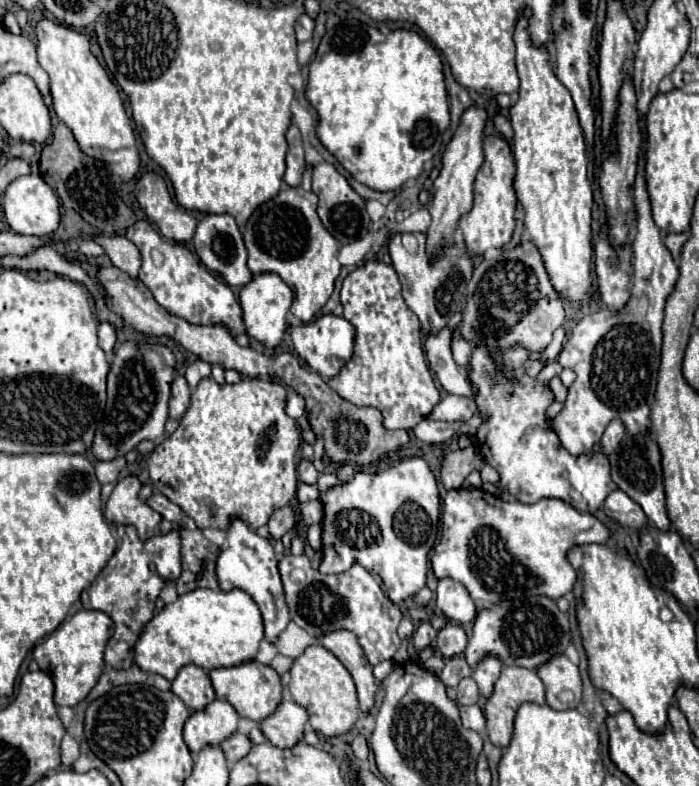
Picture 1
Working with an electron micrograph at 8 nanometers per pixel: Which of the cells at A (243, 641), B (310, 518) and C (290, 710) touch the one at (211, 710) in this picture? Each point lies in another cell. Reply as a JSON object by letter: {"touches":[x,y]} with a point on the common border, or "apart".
{"A":"apart","B":"apart","C":"apart"}

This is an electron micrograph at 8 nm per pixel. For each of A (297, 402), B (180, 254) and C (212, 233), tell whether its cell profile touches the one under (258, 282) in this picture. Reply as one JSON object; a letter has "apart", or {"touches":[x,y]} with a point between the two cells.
{"A":"apart","B":{"touches":[241,310]},"C":{"touches":[245,283]}}

